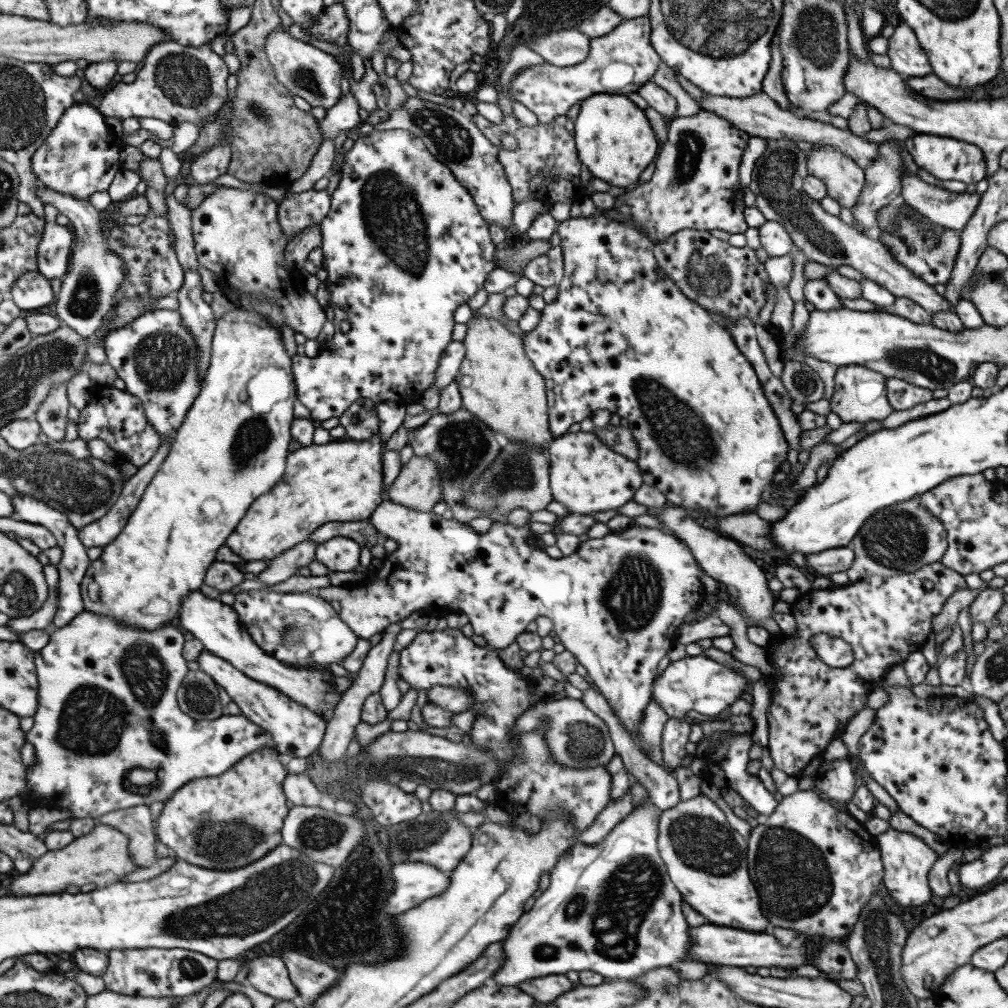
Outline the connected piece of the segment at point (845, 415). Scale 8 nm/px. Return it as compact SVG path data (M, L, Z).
M862 364L837 367L834 376L834 394L829 400L831 411L836 412L844 423L883 421L895 411L888 400L886 381L887 378L883 374L870 370Z

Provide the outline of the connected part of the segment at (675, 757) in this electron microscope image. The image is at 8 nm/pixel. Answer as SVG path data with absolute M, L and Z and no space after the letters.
M669 718L668 722L665 724L662 733L662 757L665 761L665 766L668 769L677 769L682 767L682 760L686 758L686 744L690 740L691 724L686 722L684 719L678 720L678 718Z

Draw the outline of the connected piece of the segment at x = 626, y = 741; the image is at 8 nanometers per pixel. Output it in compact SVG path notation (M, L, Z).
M589 689L584 690L584 695L581 698L581 702L590 711L594 711L607 725L609 728L609 733L614 743L615 755L617 755L624 764L627 772L630 774L633 780L640 781L646 789L648 789L648 794L652 798L655 806L660 811L668 810L676 806L680 800L680 790L678 789L678 782L676 781L675 774L667 772L663 766L655 764L650 760L642 750L638 748L630 736L630 732L626 730L626 726L620 722L620 718L616 716L616 712L612 711L612 708L606 703L606 700L596 692L596 690Z

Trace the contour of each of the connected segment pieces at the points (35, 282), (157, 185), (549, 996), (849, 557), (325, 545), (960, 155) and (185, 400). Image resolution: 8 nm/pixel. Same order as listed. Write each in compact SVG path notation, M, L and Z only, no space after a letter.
M40 271L26 272L10 288L10 297L20 310L32 310L48 306L54 302L54 290L50 280L45 278Z
M144 156L144 161L140 163L137 172L141 181L146 183L144 196L150 204L151 215L165 217L169 213L165 197L167 178L163 174L159 160Z
M561 974L536 977L518 984L517 987L545 1005L552 1003L560 994L564 994L576 986L566 975Z
M851 546L830 548L818 554L808 554L805 556L806 566L813 571L816 576L828 577L836 571L844 572L852 566L854 562L854 551Z
M336 536L316 545L315 559L332 572L350 572L360 565L361 548L350 537Z
M916 133L903 141L905 150L912 156L917 168L924 169L941 181L956 180L966 185L987 179L983 151L975 145L941 136Z
M150 310L130 322L128 326L112 330L104 338L103 347L107 354L107 363L124 380L124 390L140 400L148 418L148 425L160 435L161 444L164 444L164 440L168 440L179 430L200 392L202 382L198 375L198 345L194 335L184 326L182 315L177 310Z

